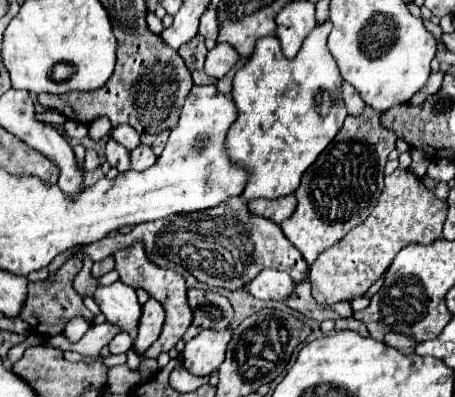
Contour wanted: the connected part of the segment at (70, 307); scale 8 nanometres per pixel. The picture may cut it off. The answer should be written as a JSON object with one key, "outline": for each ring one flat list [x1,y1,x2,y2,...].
{"outline":[[72,257,54,275,50,275,46,281,28,283,28,299,26,299,26,307,22,309,20,319,24,319,32,327,32,333,42,335,42,337,54,337,54,335,64,331,64,327,66,327,66,323,70,319,84,317,84,319,90,321,94,317,84,307,82,297,72,287,72,281,74,281,74,277,78,275,80,269,82,269,82,259,80,257]]}

